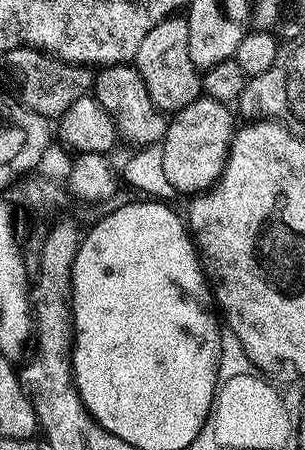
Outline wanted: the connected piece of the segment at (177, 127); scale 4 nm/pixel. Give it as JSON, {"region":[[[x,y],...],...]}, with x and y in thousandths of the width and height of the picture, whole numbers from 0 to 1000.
{"region":[[[666,211],[554,262],[544,302],[525,320],[541,396],[564,407],[584,433],[672,429],[728,391],[741,347],[754,340],[754,313],[774,293],[774,276],[767,278],[767,260],[754,247],[754,233]]]}

